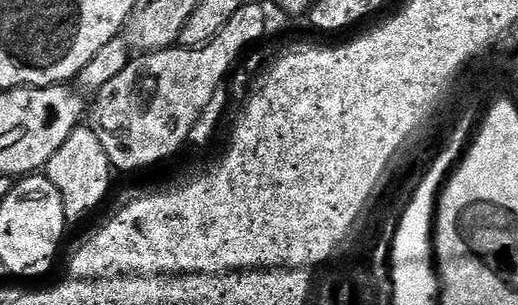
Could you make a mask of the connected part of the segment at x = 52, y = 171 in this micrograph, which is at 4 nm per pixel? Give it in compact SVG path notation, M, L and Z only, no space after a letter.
M87 125L75 127L62 141L62 147L50 157L46 174L49 181L62 193L62 209L65 220L80 219L88 215L108 195L108 186L112 183L114 168L106 157L106 149L102 149L102 141L94 137L92 128Z

